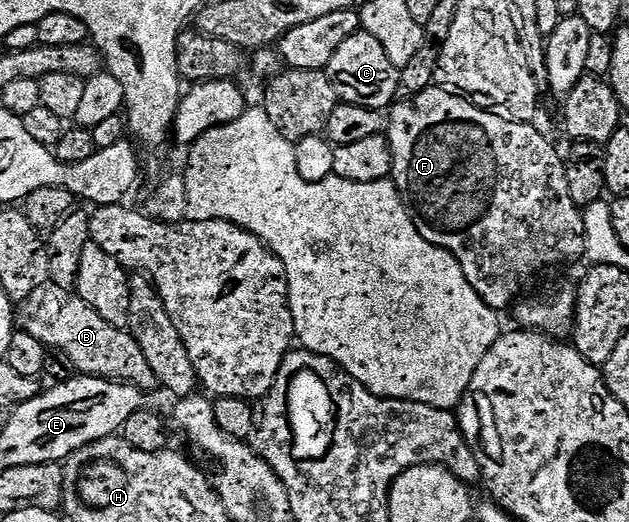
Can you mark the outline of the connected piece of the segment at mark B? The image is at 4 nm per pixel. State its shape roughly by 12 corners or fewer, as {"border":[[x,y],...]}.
{"border":[[54,287],[23,302],[23,332],[81,374],[158,382],[127,329]]}

